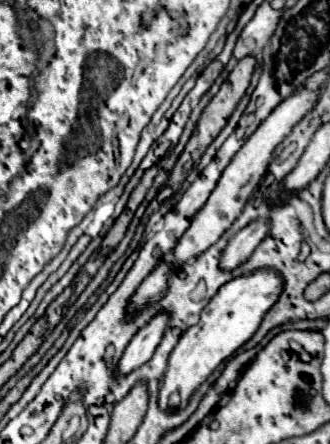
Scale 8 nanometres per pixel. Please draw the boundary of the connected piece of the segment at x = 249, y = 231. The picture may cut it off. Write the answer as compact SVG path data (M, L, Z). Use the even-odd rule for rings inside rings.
M255 220L247 228L237 232L229 240L227 248L223 250L221 260L219 260L219 268L223 272L233 272L237 266L247 262L249 256L253 254L253 250L259 246L259 242L265 238L267 230L269 230L269 224L265 220Z

